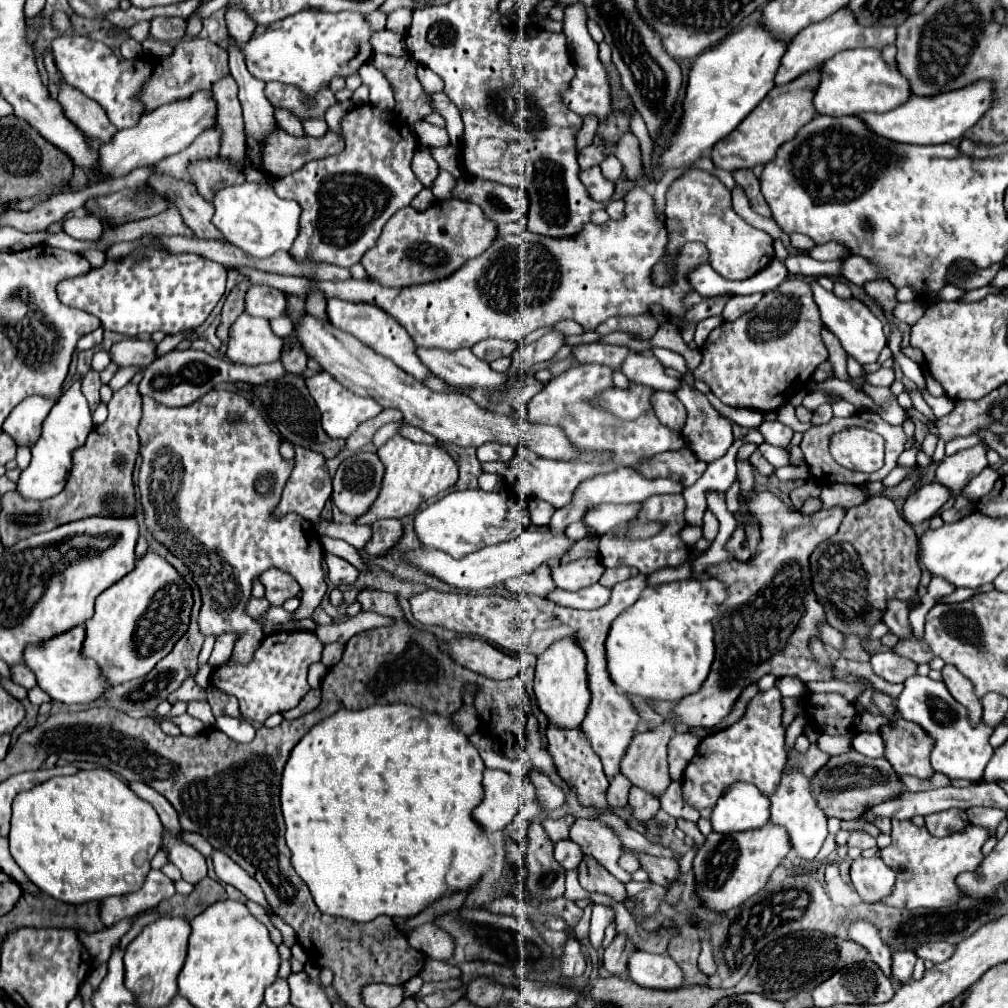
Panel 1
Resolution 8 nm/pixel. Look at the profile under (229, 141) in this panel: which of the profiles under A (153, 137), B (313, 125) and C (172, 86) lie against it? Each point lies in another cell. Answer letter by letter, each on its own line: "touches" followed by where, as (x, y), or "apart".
A: touches (217, 107)
B: apart
C: touches (219, 79)

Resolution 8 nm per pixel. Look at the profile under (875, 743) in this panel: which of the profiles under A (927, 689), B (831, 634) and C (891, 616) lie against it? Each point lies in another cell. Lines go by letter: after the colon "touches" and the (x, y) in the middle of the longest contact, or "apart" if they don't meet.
A: apart
B: apart
C: apart

